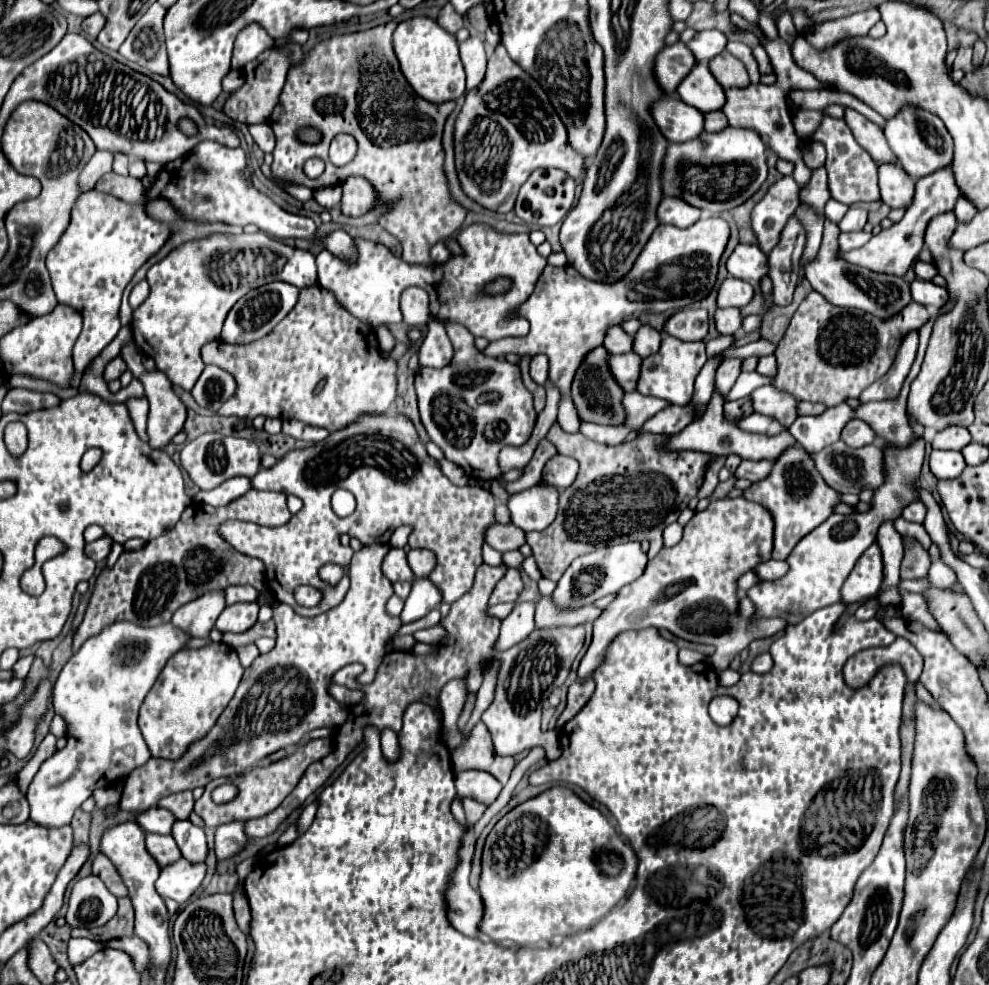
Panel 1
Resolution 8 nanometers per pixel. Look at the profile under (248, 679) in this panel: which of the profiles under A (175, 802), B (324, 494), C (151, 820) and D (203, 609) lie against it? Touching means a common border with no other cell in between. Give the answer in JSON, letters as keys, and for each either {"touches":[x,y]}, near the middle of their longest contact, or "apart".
{"A":{"touches":[172,794]},"B":{"touches":[323,611]},"C":{"touches":[146,810]},"D":"apart"}

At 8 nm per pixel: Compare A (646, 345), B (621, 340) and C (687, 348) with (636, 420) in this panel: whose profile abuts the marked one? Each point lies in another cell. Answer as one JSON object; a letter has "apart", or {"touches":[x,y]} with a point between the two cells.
{"A":"apart","B":"apart","C":{"touches":[653,396]}}

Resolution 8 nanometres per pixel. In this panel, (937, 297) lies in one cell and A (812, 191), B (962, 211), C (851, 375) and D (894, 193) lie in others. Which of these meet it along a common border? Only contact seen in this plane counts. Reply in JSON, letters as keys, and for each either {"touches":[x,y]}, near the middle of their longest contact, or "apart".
{"A":"apart","B":"apart","C":{"touches":[921,304]},"D":"apart"}

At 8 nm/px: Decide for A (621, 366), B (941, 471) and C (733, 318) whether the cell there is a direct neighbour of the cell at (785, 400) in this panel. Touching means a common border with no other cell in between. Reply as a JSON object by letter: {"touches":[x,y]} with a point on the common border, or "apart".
{"A":"apart","B":"apart","C":"apart"}

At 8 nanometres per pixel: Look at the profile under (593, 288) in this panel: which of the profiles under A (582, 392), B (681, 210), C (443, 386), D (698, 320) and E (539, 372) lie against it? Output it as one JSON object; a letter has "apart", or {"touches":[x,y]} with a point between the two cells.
{"A":{"touches":[580,365]},"B":{"touches":[680,227]},"C":{"touches":[490,356]},"D":{"touches":[680,309]},"E":{"touches":[548,361]}}

